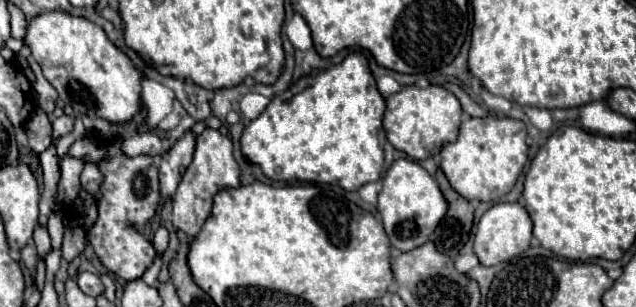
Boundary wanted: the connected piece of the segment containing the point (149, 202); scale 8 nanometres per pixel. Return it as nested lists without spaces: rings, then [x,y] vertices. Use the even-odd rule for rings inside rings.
[[[115,141],[107,147],[109,159],[99,165],[101,173],[105,175],[105,181],[101,185],[101,199],[97,199],[99,207],[99,219],[89,231],[87,239],[93,245],[97,257],[101,263],[115,273],[117,277],[125,281],[139,279],[145,269],[155,259],[153,245],[143,237],[141,231],[137,231],[133,225],[145,225],[157,211],[157,205],[161,201],[159,195],[159,179],[157,179],[157,165],[153,157],[139,155],[139,157],[125,157],[119,149],[121,141]]]

